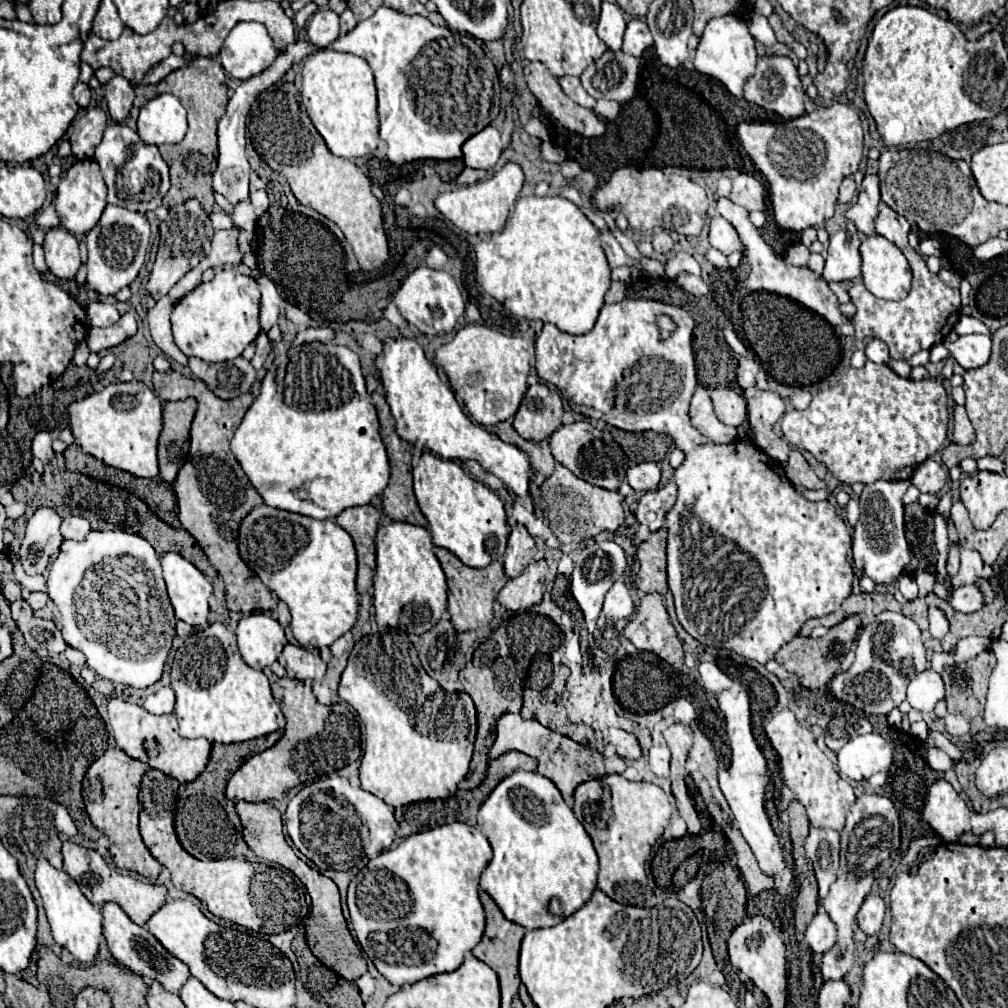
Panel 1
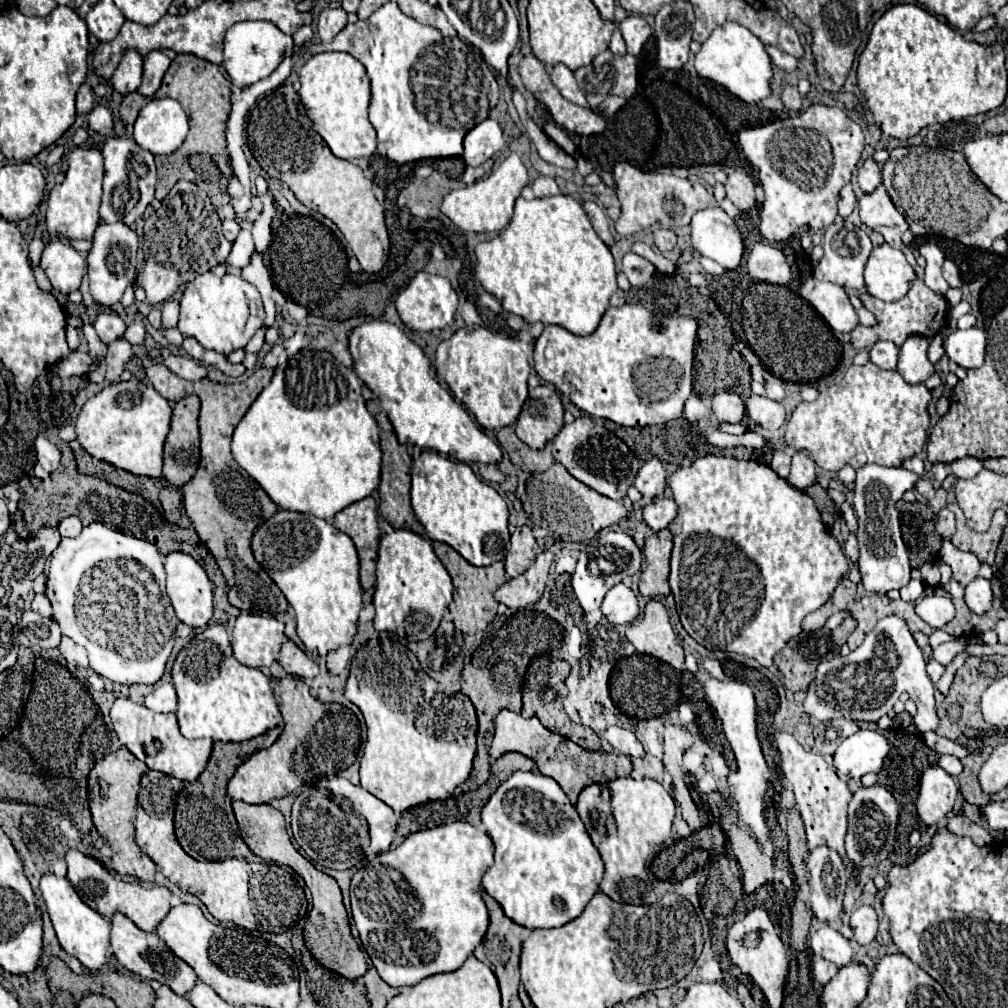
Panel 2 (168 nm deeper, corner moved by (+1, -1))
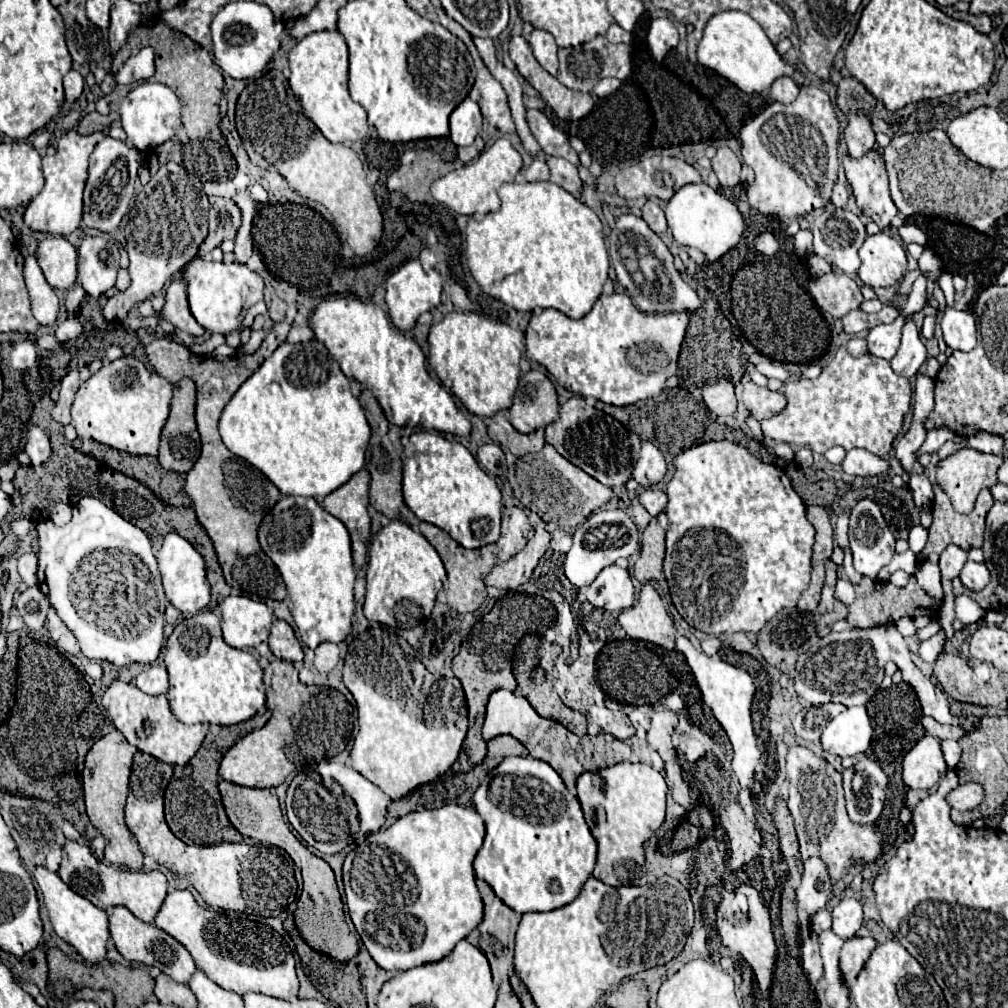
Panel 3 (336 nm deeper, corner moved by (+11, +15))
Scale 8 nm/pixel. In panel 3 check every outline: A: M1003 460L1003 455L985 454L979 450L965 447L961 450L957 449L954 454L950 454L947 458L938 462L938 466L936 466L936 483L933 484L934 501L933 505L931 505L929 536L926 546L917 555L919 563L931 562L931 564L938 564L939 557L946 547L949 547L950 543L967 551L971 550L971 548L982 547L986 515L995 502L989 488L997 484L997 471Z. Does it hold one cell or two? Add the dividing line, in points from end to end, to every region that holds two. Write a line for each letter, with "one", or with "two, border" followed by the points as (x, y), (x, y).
A: two, border (936, 482), (951, 505), (962, 513), (973, 508), (977, 494), (984, 487), (988, 489)

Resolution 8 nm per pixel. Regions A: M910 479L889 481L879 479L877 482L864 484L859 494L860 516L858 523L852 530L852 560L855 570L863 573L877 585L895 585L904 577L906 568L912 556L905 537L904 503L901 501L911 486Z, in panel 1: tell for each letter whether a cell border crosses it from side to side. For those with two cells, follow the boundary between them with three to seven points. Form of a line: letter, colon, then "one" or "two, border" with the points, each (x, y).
A: one

